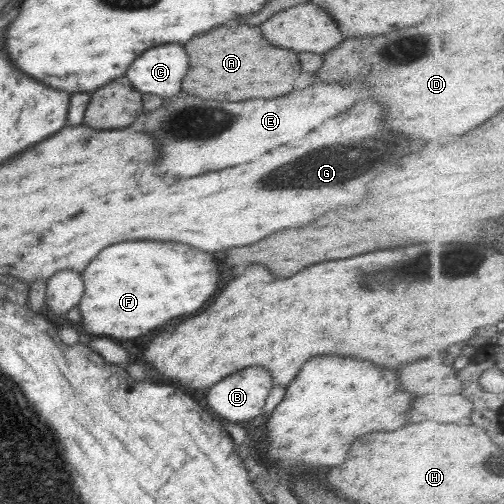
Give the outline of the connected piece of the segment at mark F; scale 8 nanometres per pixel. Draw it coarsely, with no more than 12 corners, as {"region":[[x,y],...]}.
{"region":[[121,242],[80,273],[89,335],[137,338],[215,294],[211,254]]}

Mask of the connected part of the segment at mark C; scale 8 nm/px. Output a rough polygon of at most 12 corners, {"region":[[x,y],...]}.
{"region":[[183,46],[143,51],[125,76],[137,92],[175,96]]}

